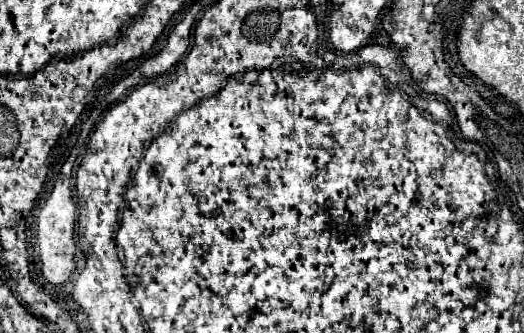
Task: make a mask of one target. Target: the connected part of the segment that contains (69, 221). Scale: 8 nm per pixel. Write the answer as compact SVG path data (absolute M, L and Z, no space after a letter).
M59 177L55 181L55 187L41 207L39 219L37 219L37 245L41 255L41 273L49 283L63 283L69 279L71 271L75 269L75 241L73 241L73 225L75 225L75 203L71 199L71 187L67 177Z

